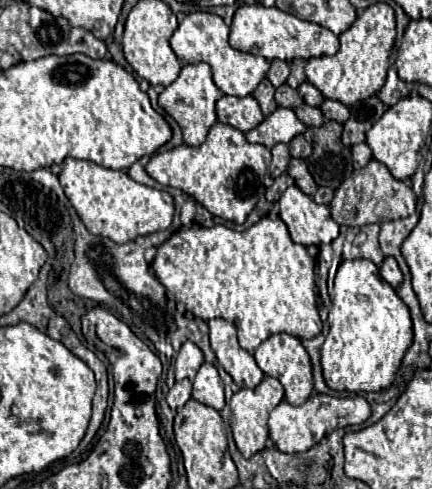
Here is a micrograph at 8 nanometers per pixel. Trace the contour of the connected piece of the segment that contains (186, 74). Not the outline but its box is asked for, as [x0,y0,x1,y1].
[159,64,223,148]

